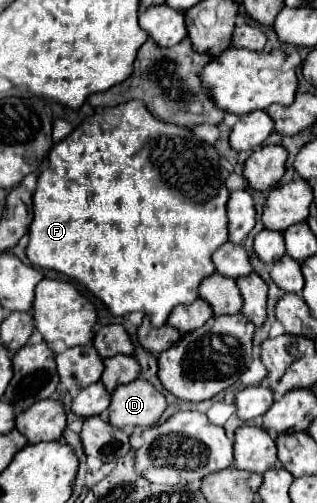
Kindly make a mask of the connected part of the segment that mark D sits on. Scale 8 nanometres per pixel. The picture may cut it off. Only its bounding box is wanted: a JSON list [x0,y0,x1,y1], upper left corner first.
[107,378,167,426]

